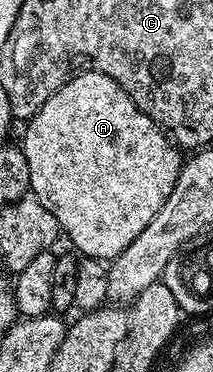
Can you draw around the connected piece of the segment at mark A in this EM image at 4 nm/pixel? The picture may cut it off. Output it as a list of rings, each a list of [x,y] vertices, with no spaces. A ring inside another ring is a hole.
[[[79,71],[67,83],[60,85],[60,89],[56,89],[56,93],[52,93],[52,97],[48,97],[48,101],[44,101],[44,105],[40,105],[40,109],[29,119],[25,127],[26,132],[22,135],[20,146],[24,153],[24,161],[28,161],[29,194],[36,201],[40,201],[40,205],[44,205],[44,209],[48,209],[48,213],[52,213],[52,217],[56,217],[59,232],[65,238],[66,235],[70,238],[71,245],[75,247],[73,250],[79,256],[87,259],[113,261],[117,255],[124,253],[124,249],[128,249],[128,245],[132,245],[132,241],[136,241],[136,237],[140,237],[140,233],[150,224],[152,217],[156,217],[156,213],[160,213],[160,209],[164,209],[164,201],[168,201],[182,172],[184,155],[172,142],[171,136],[143,111],[139,111],[136,101],[132,101],[132,97],[128,97],[128,93],[124,93],[124,89],[120,89],[120,85],[116,81],[112,81],[112,77],[99,71]]]

